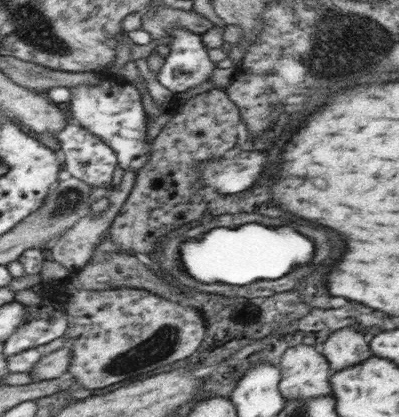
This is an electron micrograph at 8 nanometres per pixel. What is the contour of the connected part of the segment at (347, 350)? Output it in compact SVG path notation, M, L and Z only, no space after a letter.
M351 331L333 333L323 345L323 355L331 365L331 373L343 371L373 357L367 341L359 333Z

